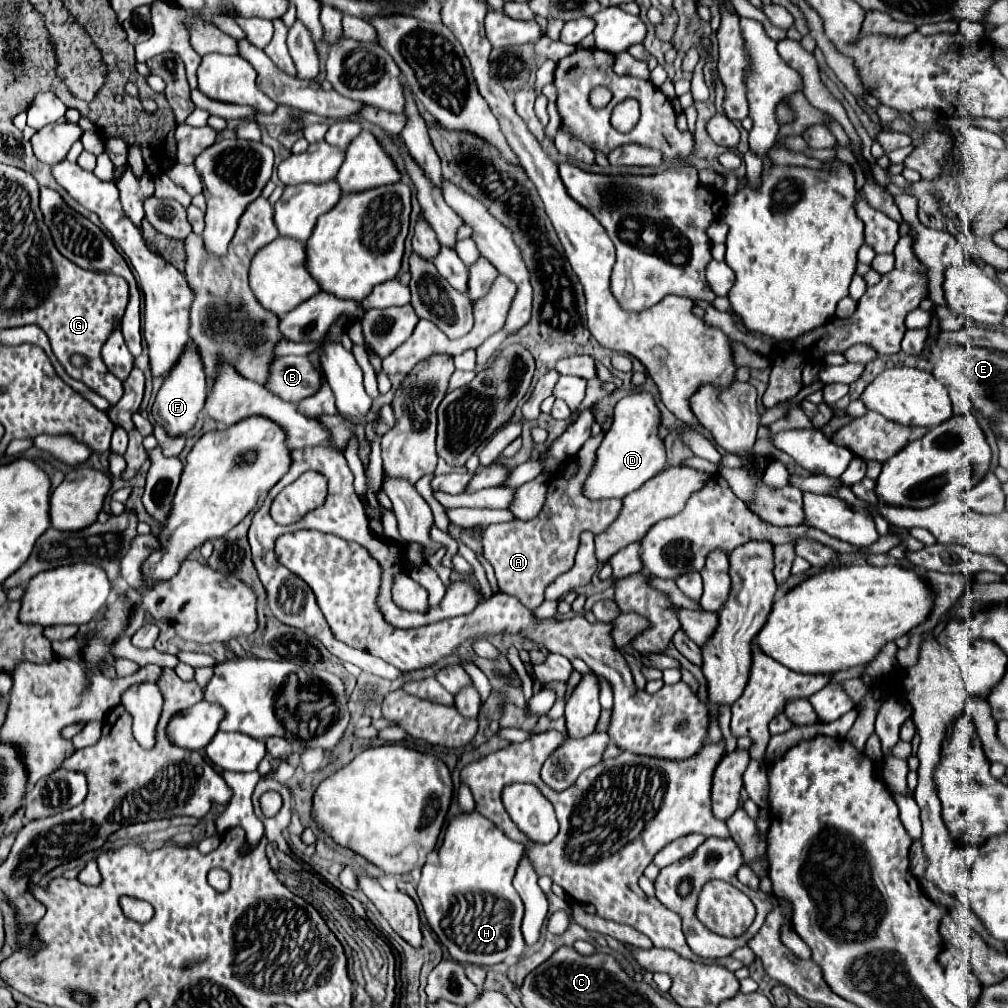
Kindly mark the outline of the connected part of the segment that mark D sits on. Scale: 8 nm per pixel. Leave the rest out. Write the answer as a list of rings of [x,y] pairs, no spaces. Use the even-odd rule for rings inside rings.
[[[632,393],[620,399],[614,407],[614,423],[604,441],[596,449],[596,459],[582,491],[592,501],[600,499],[624,499],[628,493],[640,489],[650,477],[658,475],[666,467],[664,443],[658,437],[660,411],[654,405],[650,393]]]

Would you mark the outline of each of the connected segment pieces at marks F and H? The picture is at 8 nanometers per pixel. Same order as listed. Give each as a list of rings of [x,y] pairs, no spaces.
[[[190,343],[184,349],[182,357],[178,359],[178,365],[174,365],[174,369],[166,375],[156,395],[152,415],[154,415],[154,421],[162,423],[170,435],[186,435],[194,427],[198,413],[204,407],[204,401],[206,401],[206,373],[202,365],[202,355],[198,355],[198,347]]]
[[[480,813],[458,815],[448,823],[444,843],[438,849],[440,863],[424,865],[416,885],[428,927],[460,963],[494,965],[518,959],[526,945],[520,933],[524,905],[512,887],[524,845],[508,839]]]

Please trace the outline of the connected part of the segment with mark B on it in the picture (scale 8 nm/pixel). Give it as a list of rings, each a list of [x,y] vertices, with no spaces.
[[[288,355],[272,361],[264,387],[284,401],[298,403],[304,397],[310,397],[318,385],[320,373],[312,367],[308,357]]]

